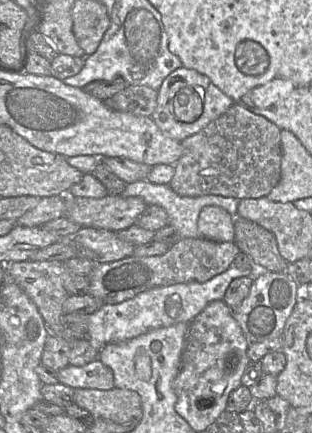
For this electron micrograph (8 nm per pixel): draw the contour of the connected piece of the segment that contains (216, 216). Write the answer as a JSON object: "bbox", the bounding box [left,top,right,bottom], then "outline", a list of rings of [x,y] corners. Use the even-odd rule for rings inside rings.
{"bbox":[198,206,234,242],"outline":[[[205,206],[198,217],[200,237],[215,242],[234,241],[234,218],[222,207]]]}

